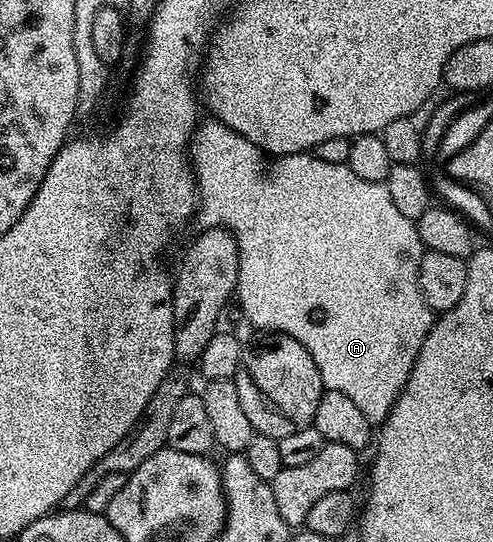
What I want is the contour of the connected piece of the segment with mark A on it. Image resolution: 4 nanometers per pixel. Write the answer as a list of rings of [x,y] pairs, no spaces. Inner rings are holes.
[[[216,120],[208,121],[202,121],[198,125],[193,131],[193,139],[189,142],[189,161],[193,167],[193,177],[197,179],[195,222],[198,222],[201,230],[222,226],[235,236],[239,248],[239,280],[235,302],[241,305],[246,320],[251,325],[258,326],[258,331],[289,334],[295,340],[299,340],[299,344],[303,344],[303,348],[311,352],[321,373],[325,390],[343,392],[343,396],[348,396],[363,412],[363,416],[367,416],[370,424],[384,422],[401,394],[401,389],[407,384],[411,368],[419,356],[419,348],[435,321],[435,311],[423,300],[417,283],[423,247],[414,219],[403,216],[403,212],[395,208],[391,201],[391,192],[387,192],[384,182],[362,180],[360,176],[355,176],[355,172],[351,172],[347,164],[327,163],[317,158],[316,153],[306,152],[274,157],[270,161],[273,163],[265,170],[266,155],[255,144],[251,144],[251,140],[239,136],[239,132],[227,128],[227,124]]]

